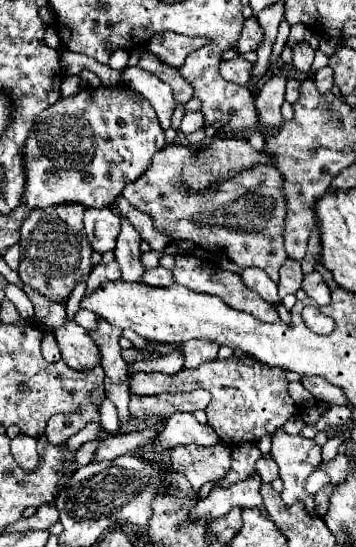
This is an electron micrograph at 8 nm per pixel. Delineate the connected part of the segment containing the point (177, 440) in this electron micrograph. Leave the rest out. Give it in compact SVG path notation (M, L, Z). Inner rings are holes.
M175 413L173 417L169 417L169 421L165 423L165 429L157 437L157 445L165 449L165 445L177 447L187 443L211 447L219 443L219 437L213 429L209 429L209 425L197 423L197 419L191 413Z

